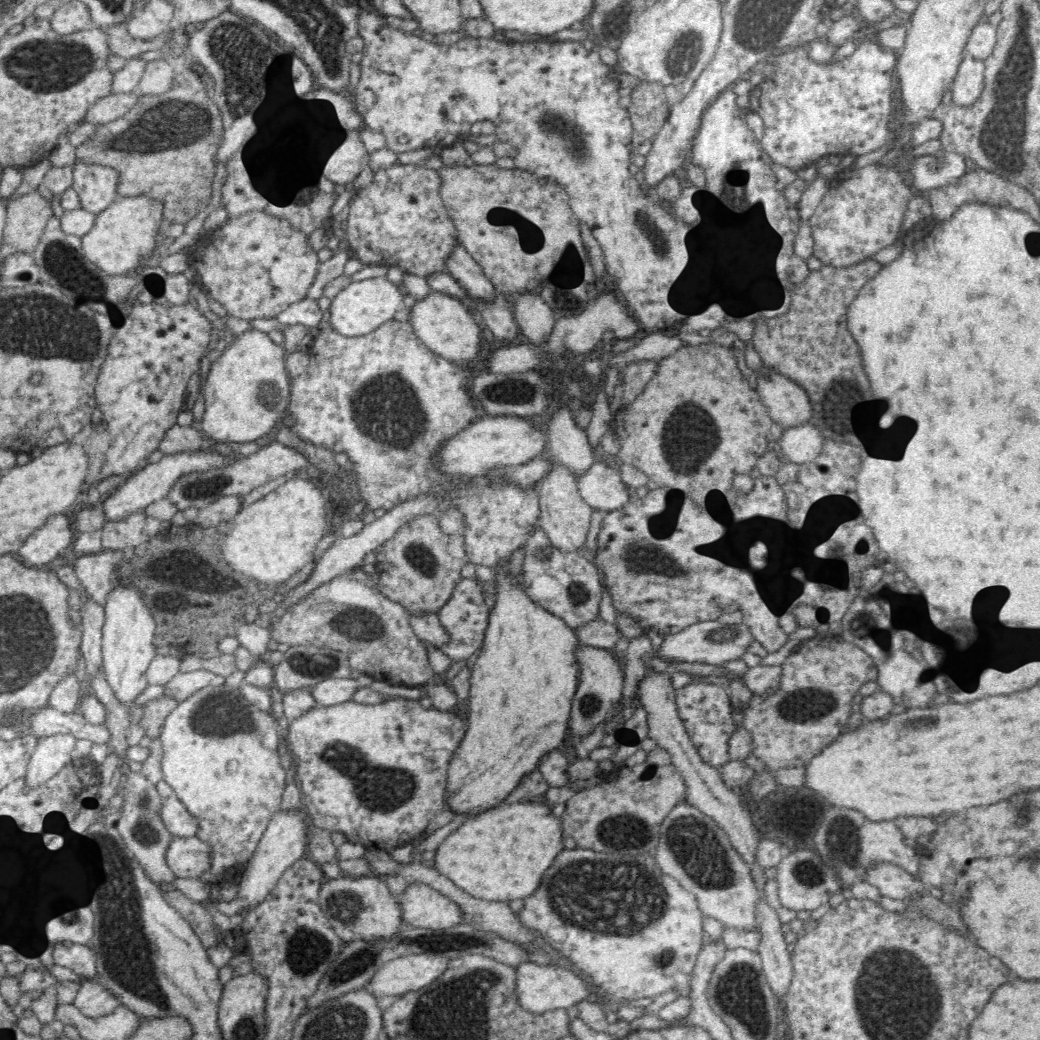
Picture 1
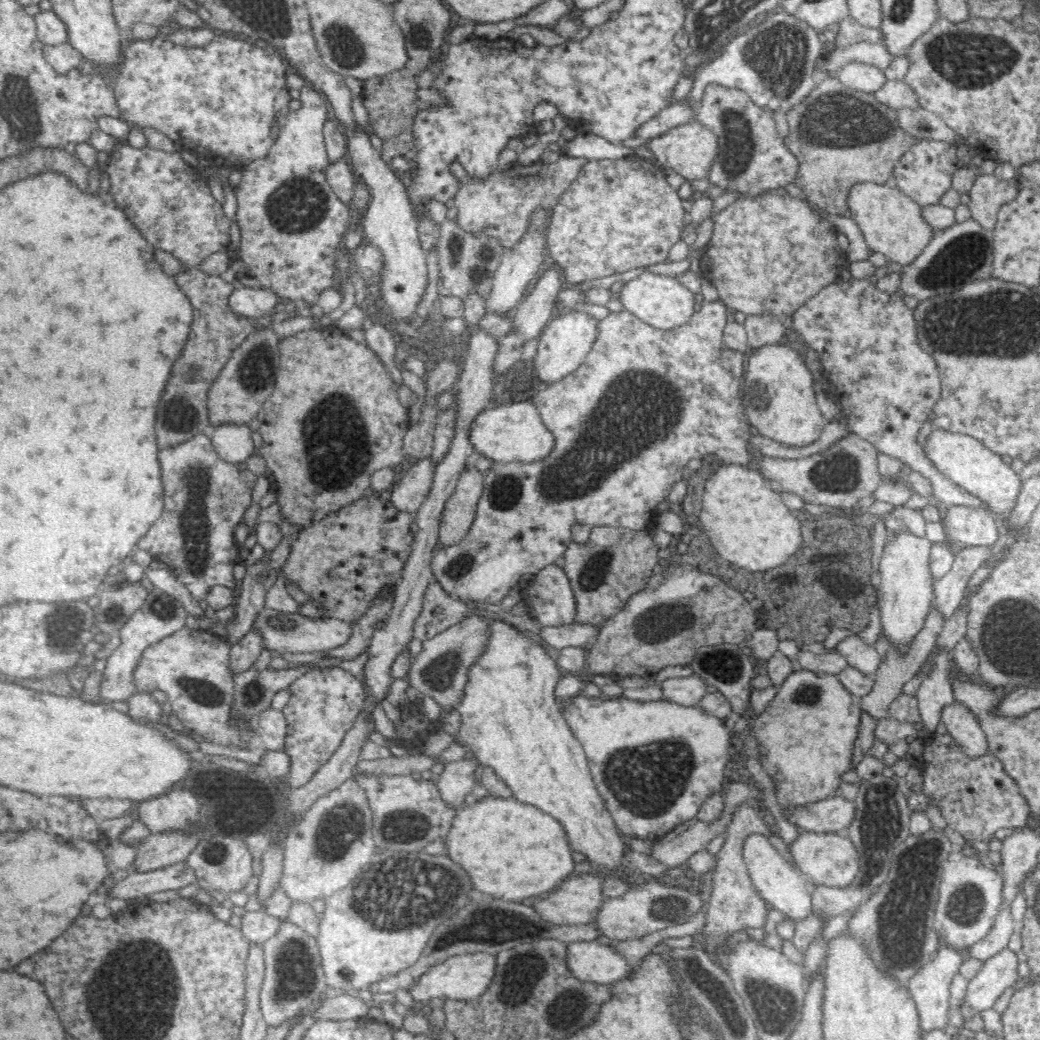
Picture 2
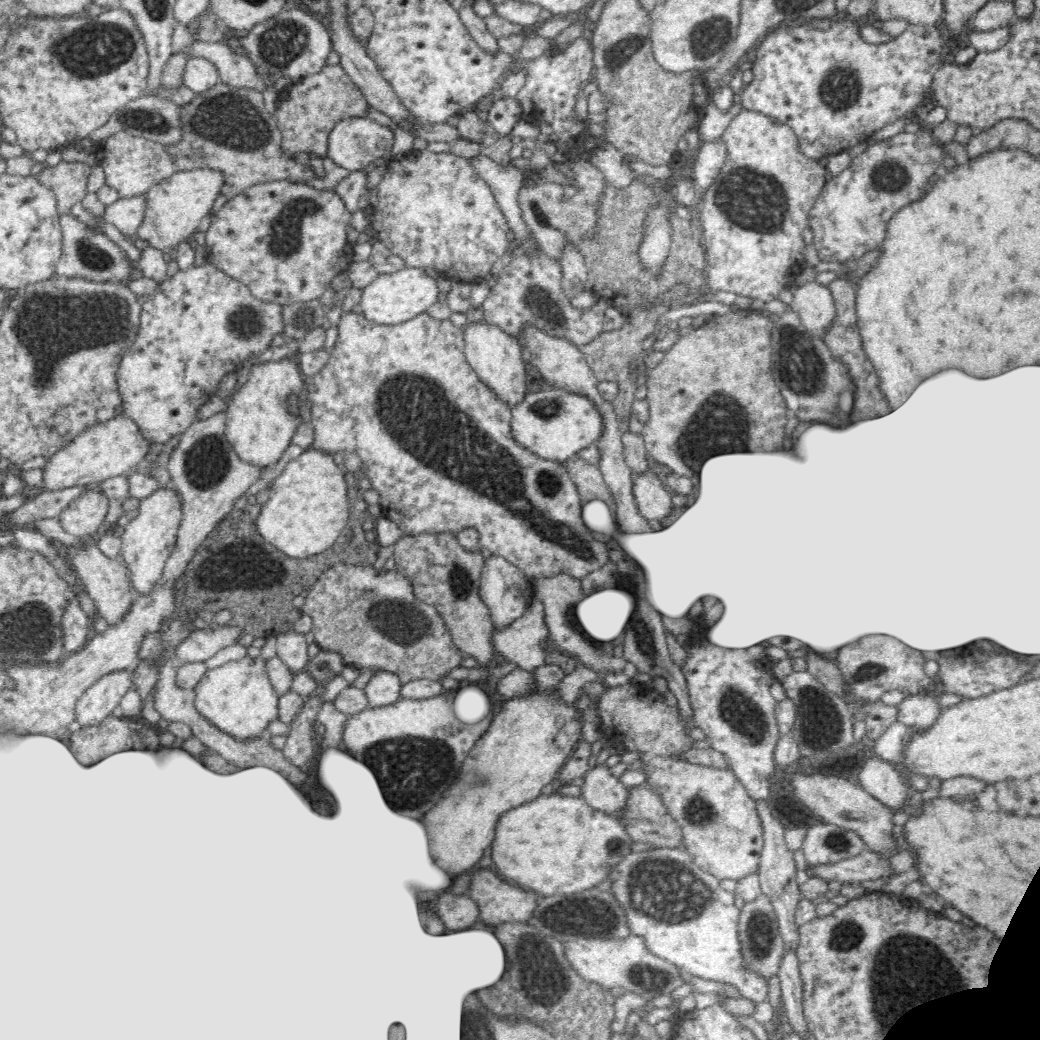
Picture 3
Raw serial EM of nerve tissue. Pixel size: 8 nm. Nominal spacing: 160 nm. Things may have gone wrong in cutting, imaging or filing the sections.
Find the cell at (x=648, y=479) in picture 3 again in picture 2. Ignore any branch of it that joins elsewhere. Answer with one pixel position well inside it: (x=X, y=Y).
(x=417, y=483)

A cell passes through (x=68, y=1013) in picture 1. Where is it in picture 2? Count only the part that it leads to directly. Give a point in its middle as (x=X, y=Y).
(x=1001, y=971)

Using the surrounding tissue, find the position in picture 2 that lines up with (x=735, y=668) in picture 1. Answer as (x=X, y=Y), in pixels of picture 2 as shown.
(x=304, y=668)

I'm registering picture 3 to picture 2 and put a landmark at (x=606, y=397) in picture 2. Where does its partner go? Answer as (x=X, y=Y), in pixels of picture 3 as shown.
(x=433, y=397)

